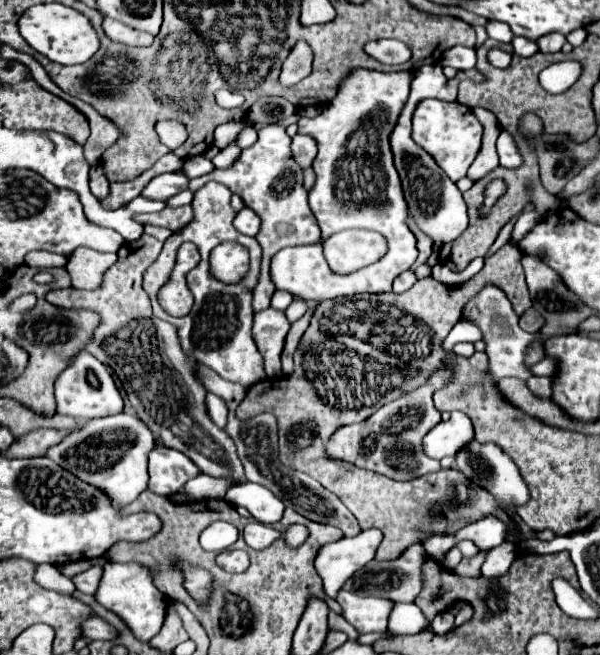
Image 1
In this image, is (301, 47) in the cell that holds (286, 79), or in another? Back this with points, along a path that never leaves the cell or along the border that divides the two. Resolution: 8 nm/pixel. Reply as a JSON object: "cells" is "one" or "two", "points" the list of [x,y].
{"cells":"one","points":[[293,63]]}

